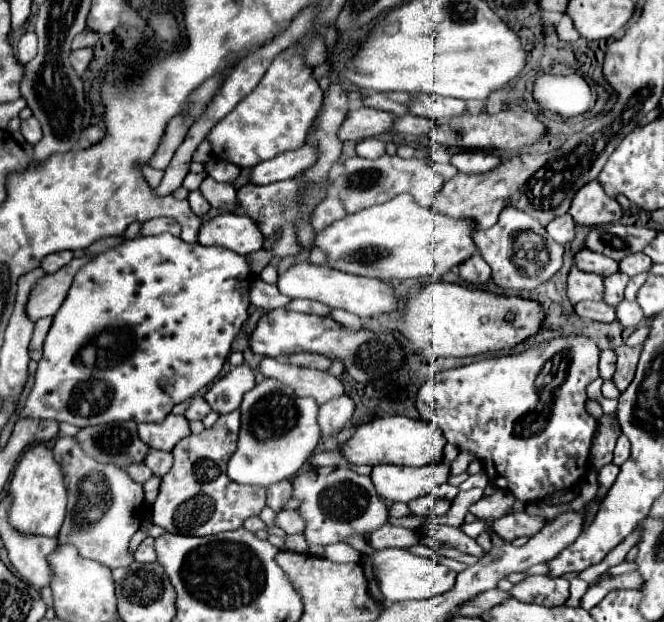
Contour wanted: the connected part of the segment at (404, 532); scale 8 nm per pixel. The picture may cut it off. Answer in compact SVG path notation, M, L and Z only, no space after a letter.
M383 524L379 530L375 530L369 536L369 544L373 550L383 550L383 548L411 548L419 544L419 534L409 528L393 526L393 524Z

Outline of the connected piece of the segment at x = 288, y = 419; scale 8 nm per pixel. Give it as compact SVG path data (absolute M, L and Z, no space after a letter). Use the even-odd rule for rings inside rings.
M277 380L257 384L241 402L241 432L237 450L227 464L229 478L237 484L263 488L281 480L291 480L319 442L317 412L319 404L313 398L299 398L289 386Z

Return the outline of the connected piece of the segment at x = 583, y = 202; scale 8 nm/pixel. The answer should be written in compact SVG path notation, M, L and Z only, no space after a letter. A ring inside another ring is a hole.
M591 180L575 194L569 214L579 226L601 226L617 222L623 216L623 208L603 192L597 180Z

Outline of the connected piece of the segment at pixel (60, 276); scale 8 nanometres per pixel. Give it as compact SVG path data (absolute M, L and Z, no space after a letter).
M91 256L75 258L67 266L57 270L57 274L47 274L47 276L39 278L35 288L31 290L31 296L29 296L29 302L27 302L29 318L39 320L39 318L45 318L45 316L53 316L61 308L63 300L67 298L67 292L73 284L75 274L89 260L93 260L93 258Z

